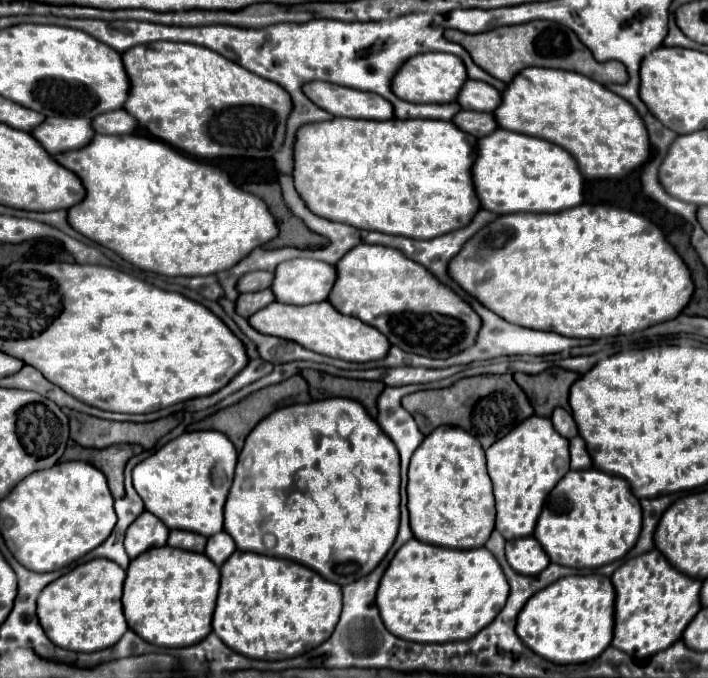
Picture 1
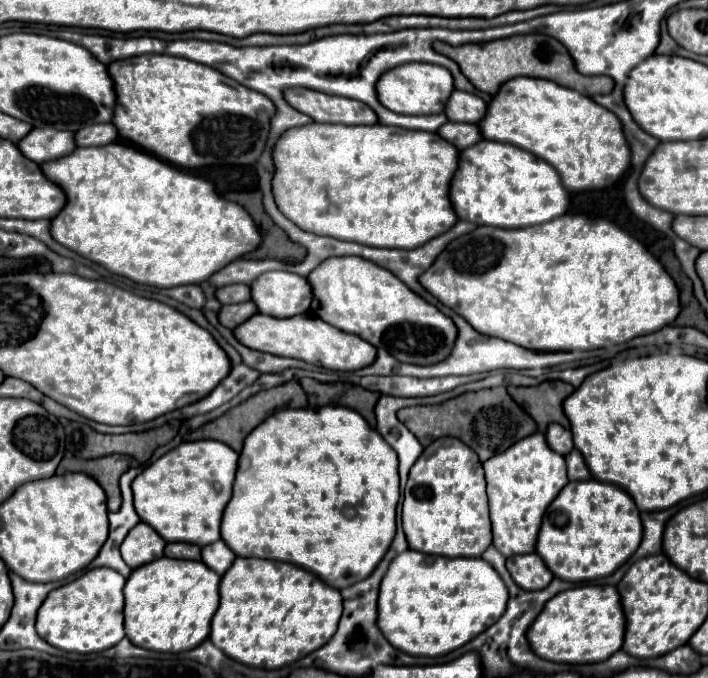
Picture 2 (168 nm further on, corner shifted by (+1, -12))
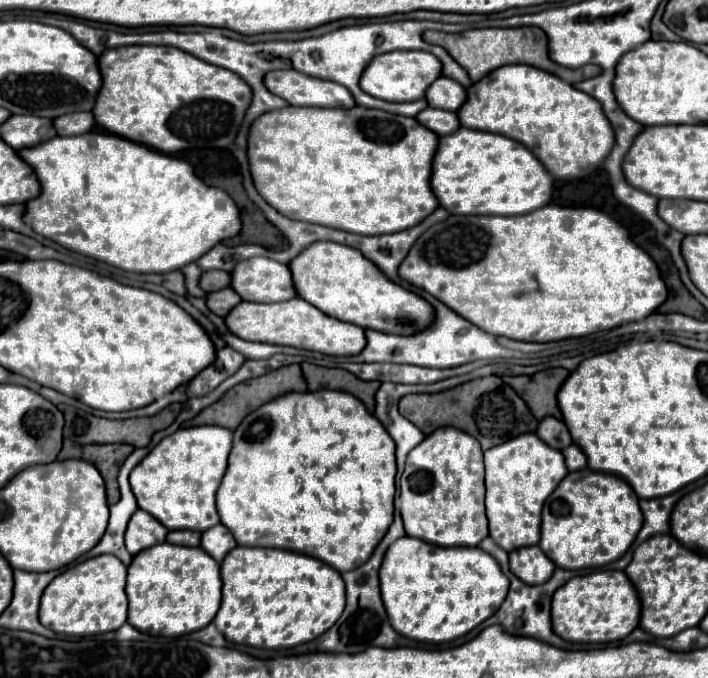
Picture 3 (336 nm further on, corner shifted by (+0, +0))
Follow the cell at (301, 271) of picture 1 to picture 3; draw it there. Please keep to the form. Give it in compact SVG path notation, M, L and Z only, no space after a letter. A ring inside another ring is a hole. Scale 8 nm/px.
M250 258L232 272L232 288L248 302L286 302L298 298L292 272L272 258Z

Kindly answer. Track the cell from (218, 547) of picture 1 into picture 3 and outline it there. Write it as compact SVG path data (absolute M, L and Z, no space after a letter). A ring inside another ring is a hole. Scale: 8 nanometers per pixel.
M216 524L212 526L210 530L206 530L202 534L202 548L216 560L216 562L222 562L224 556L236 548L236 540L234 536L228 532L228 528L224 528L222 524Z

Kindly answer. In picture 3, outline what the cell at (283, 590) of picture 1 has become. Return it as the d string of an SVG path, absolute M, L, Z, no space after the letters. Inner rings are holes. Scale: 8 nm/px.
M236 546L222 562L222 604L214 618L218 632L234 644L254 648L292 648L324 634L344 610L344 580L328 564L290 550Z

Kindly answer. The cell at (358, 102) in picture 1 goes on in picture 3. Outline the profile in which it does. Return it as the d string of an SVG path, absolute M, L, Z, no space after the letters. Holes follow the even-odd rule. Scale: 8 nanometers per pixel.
M272 70L266 74L266 88L288 100L292 106L354 108L352 92L336 82L306 76L296 70Z

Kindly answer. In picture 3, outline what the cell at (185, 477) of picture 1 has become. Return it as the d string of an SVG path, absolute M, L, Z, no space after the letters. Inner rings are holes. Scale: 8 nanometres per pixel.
M222 426L182 428L166 436L130 474L130 486L138 506L150 512L168 530L204 532L220 522L216 490L228 466L232 432Z

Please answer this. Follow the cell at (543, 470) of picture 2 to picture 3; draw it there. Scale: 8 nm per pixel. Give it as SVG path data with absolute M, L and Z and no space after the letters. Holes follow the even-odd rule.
M536 432L516 436L484 452L486 464L486 514L490 522L490 538L512 552L516 548L534 546L540 540L540 512L544 500L554 492L568 474L562 452L538 440Z

